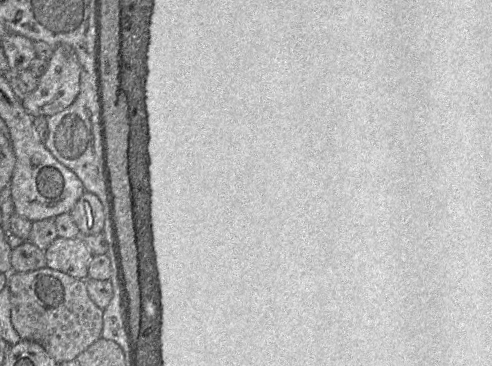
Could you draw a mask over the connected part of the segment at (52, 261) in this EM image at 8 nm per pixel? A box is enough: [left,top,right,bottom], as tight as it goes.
[44,236,92,280]

